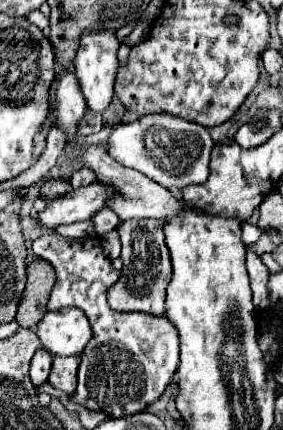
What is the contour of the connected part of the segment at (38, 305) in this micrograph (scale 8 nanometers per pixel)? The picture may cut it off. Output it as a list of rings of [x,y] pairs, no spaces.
[[[42,259],[32,261],[28,265],[26,273],[28,273],[28,283],[26,283],[26,289],[18,303],[16,323],[20,327],[32,329],[40,323],[44,313],[48,311],[46,303],[48,303],[48,295],[50,295],[56,275],[54,275],[50,263],[44,263]]]

